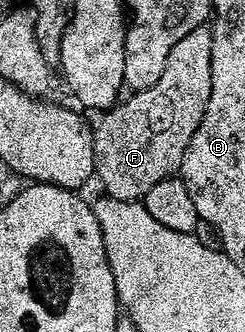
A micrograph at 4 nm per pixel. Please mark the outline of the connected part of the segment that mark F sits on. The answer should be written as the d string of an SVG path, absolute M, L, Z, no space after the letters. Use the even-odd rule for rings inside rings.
M201 29L191 32L183 37L183 41L179 41L179 45L175 45L175 49L171 49L171 57L167 57L167 69L163 69L163 77L159 77L156 85L151 85L151 89L146 91L130 94L129 100L126 98L120 105L100 116L101 124L93 135L93 163L97 166L97 175L105 186L104 194L108 198L124 203L140 203L157 185L180 172L183 157L191 145L191 137L195 137L199 125L203 125L203 117L211 101L213 37L203 32Z

